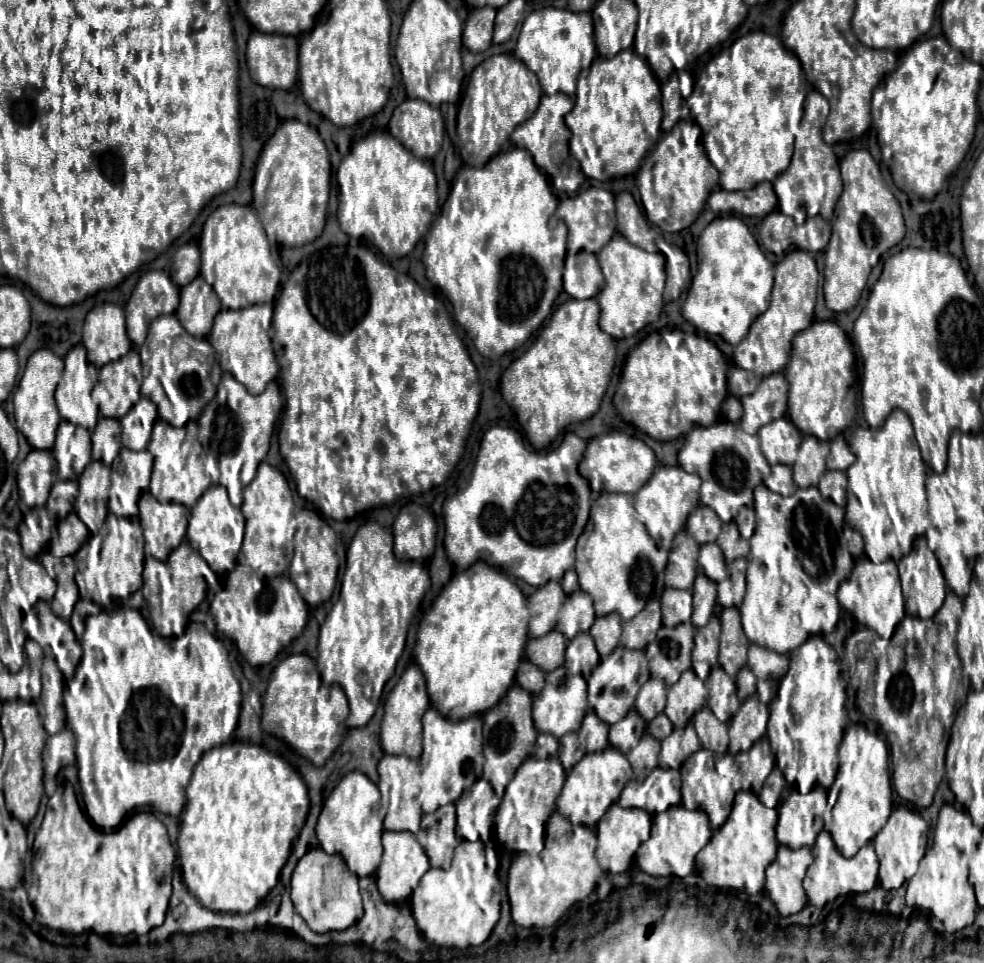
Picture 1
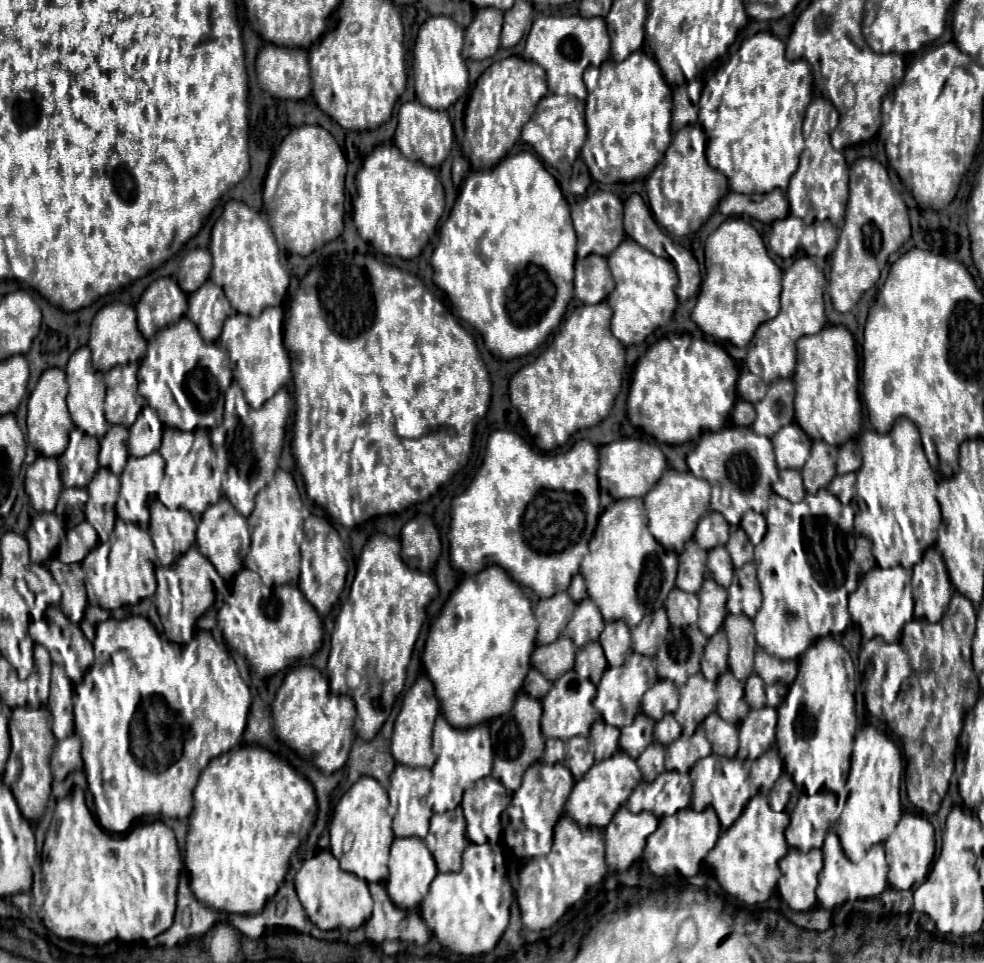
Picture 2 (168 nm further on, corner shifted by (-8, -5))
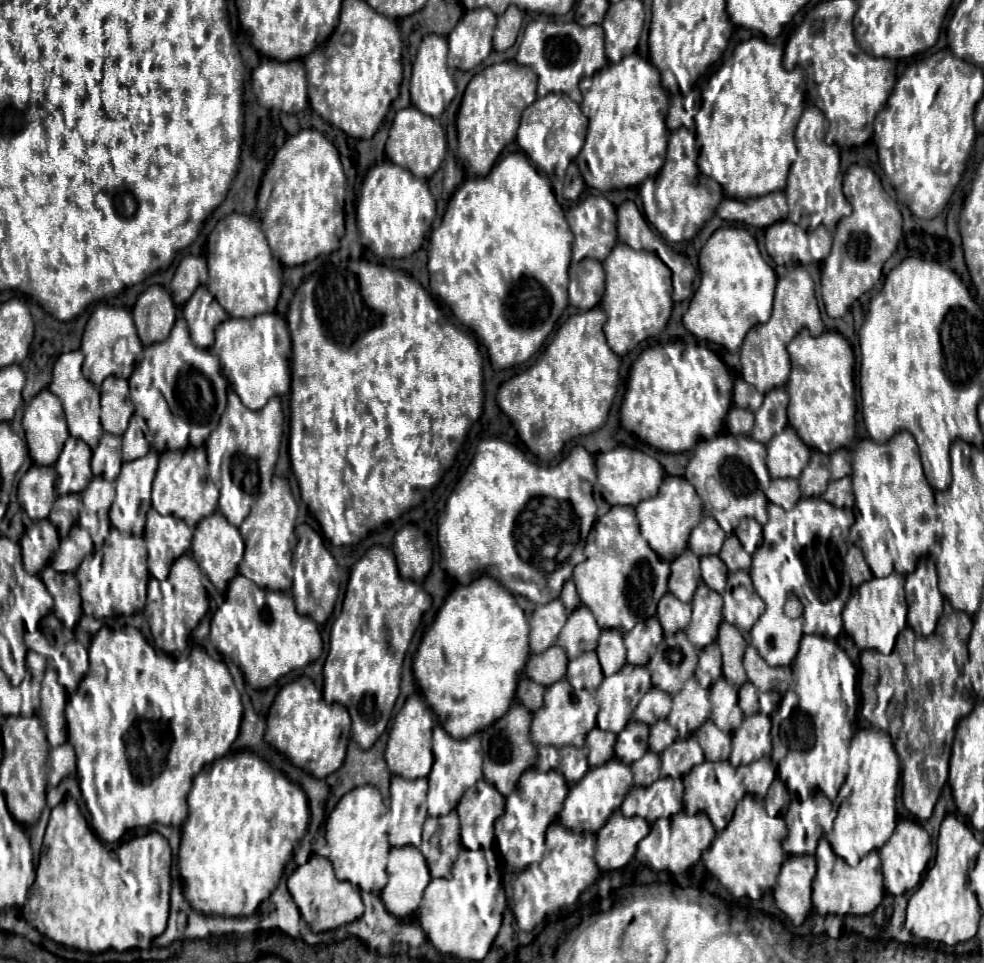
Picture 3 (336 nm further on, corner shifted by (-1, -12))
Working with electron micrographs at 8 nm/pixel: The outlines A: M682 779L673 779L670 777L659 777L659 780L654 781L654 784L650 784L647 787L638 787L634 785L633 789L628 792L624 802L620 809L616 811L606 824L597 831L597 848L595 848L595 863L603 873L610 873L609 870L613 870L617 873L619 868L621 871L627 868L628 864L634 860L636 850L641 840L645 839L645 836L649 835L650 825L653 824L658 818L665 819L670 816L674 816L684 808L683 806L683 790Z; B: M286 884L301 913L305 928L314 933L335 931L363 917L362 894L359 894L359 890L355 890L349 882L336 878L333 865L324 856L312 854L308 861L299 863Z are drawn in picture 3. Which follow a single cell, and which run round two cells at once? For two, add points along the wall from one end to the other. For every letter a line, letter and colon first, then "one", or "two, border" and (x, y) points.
A: two, border (618, 810), (625, 816), (638, 815), (650, 824)
B: one

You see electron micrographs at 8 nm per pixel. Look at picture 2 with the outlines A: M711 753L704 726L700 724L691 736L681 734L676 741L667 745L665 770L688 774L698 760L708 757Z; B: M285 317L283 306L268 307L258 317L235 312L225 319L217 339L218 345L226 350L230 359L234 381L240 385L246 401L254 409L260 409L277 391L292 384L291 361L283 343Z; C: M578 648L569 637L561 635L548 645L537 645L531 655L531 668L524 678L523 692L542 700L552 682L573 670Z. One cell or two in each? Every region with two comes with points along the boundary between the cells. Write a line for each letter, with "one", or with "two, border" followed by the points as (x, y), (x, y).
A: one
B: one
C: two, border (531, 668), (534, 667), (539, 670), (551, 682)

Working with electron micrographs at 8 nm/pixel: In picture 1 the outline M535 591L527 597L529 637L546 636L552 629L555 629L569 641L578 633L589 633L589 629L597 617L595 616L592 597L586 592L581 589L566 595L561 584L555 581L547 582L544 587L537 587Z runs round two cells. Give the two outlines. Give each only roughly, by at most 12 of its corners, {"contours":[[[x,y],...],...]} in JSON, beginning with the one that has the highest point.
{"contours":[[[547,582],[527,597],[529,637],[555,629],[567,597]],[[567,595],[555,630],[569,641],[589,633],[596,618],[592,597]]]}

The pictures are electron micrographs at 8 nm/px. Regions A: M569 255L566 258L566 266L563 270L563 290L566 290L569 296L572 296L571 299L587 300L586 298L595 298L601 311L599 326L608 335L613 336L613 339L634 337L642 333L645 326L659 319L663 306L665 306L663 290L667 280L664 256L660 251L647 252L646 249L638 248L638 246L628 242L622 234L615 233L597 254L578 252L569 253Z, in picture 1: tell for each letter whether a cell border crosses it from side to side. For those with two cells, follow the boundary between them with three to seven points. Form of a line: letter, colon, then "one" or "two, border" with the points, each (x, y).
A: two, border (597, 254), (596, 260), (604, 278), (604, 284), (595, 297)

